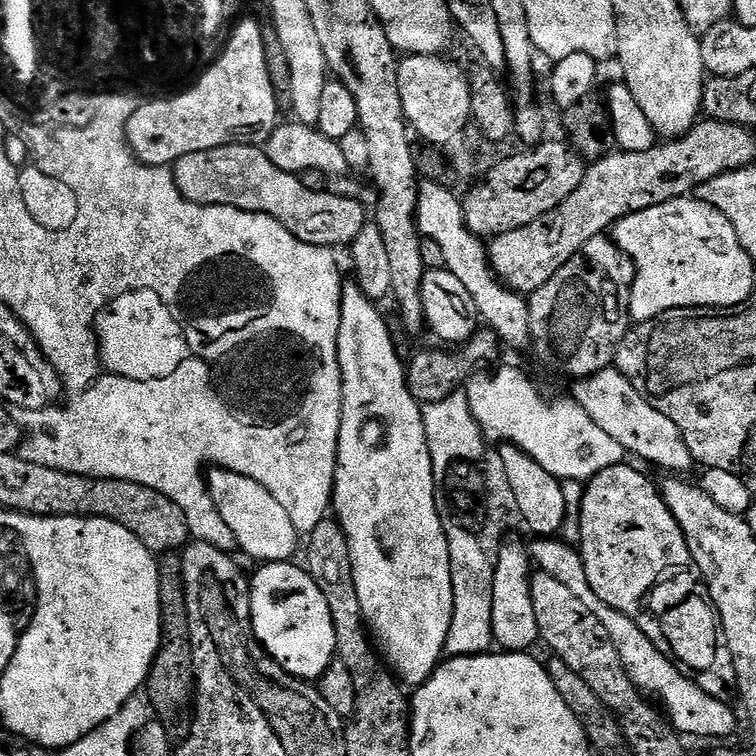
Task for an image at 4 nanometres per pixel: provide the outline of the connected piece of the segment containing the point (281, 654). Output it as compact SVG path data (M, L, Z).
M264 562L259 565L256 577L251 577L252 585L252 629L256 641L267 650L278 666L282 666L292 676L309 682L319 681L320 675L337 659L334 618L330 618L330 606L314 578L296 562Z

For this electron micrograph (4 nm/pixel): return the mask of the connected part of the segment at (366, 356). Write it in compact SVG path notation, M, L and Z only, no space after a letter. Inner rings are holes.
M355 282L341 287L338 362L342 381L342 418L332 508L350 546L354 590L358 590L358 606L362 606L367 631L374 637L379 655L396 679L405 685L419 686L428 681L445 655L444 647L454 614L454 552L448 549L448 536L436 509L437 469L430 458L424 413L408 389L406 368L390 338L387 319L383 315L380 317L376 308L379 307L369 296L362 294Z

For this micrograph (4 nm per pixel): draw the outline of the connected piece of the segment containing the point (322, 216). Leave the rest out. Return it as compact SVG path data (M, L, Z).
M227 144L214 150L206 150L198 154L186 154L186 158L178 158L171 165L172 177L185 200L206 206L226 206L247 212L261 212L274 218L286 230L290 230L302 242L313 244L319 248L339 249L339 244L351 246L354 238L358 238L364 229L366 217L364 208L356 200L348 196L335 196L332 190L315 192L306 190L300 183L297 173L278 170L274 162L270 162L267 151L254 144Z

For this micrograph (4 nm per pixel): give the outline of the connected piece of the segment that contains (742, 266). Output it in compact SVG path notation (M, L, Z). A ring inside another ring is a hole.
M691 195L679 196L677 200L632 212L616 223L610 236L632 259L636 270L628 307L633 321L652 320L672 308L735 308L751 297L748 295L752 292L753 261L749 260L748 252L741 246L732 220L704 200Z

